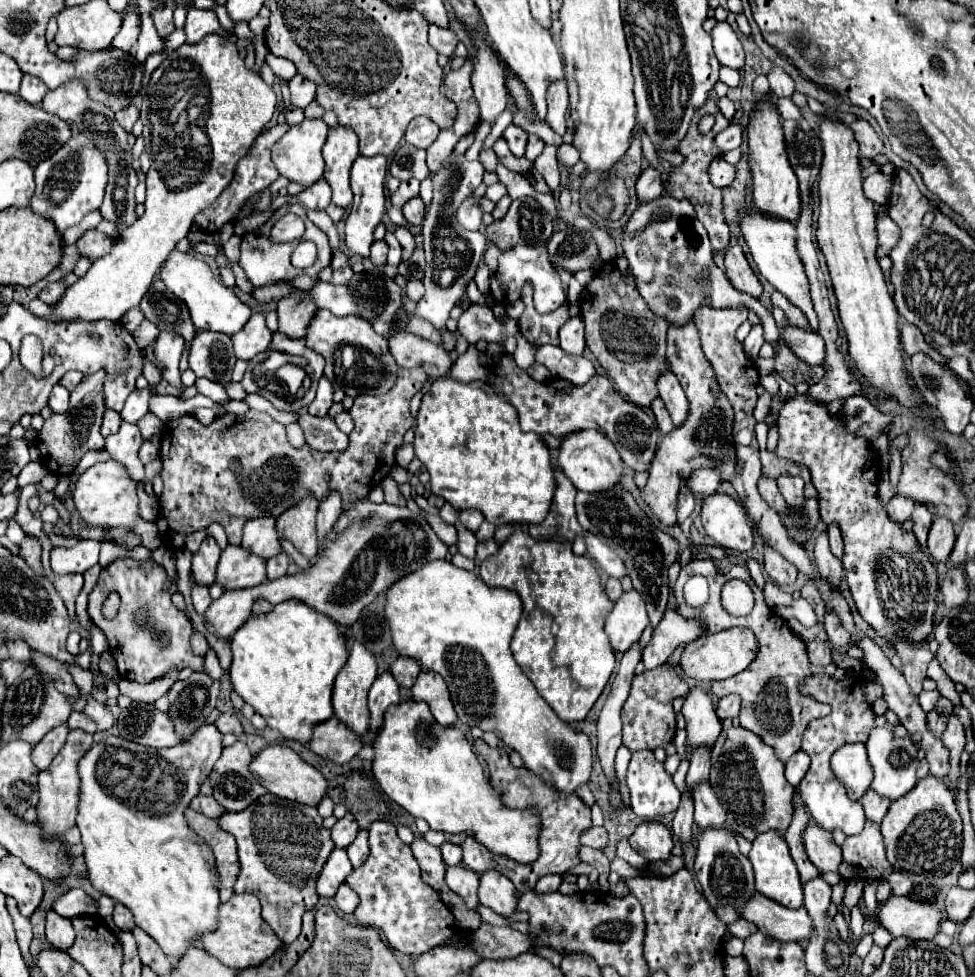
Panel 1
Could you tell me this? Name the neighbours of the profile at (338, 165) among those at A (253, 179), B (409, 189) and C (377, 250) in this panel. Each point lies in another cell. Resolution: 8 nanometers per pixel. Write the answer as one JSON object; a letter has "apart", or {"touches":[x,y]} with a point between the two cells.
{"A":"apart","B":"apart","C":"apart"}

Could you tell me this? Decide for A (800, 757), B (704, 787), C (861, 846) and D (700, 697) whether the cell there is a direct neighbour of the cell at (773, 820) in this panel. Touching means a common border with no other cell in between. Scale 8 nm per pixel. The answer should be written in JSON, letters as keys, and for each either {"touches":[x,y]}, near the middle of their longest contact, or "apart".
{"A":{"touches":[785,778]},"B":{"touches":[718,800]},"C":"apart","D":{"touches":[716,739]}}

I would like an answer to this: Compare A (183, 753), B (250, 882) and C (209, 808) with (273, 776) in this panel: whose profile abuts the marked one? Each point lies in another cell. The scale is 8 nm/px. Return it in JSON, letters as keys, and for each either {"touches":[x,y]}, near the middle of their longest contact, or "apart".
{"A":"apart","B":{"touches":[291,800]},"C":"apart"}

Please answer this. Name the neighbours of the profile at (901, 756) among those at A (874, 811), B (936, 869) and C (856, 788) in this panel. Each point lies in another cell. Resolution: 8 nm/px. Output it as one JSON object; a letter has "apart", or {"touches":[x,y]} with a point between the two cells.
{"A":{"touches":[881,794]},"B":{"touches":[907,792]},"C":{"touches":[870,764]}}

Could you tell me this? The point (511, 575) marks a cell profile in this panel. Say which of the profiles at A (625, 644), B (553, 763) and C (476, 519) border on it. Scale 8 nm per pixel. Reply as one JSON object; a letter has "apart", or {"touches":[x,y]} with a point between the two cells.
{"A":{"touches":[605,632]},"B":{"touches":[512,653]},"C":"apart"}

